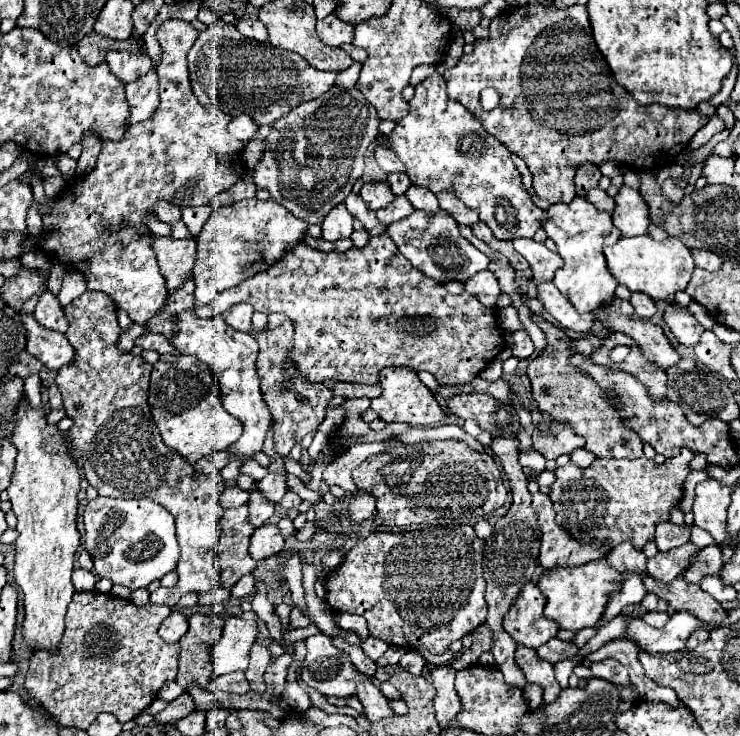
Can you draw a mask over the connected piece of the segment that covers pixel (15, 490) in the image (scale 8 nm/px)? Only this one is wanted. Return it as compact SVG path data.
M26 393L22 395L22 401L18 403L18 409L14 413L14 431L12 431L12 445L18 449L16 455L16 467L12 475L12 483L6 489L10 495L12 509L18 517L18 539L16 539L16 565L14 565L14 577L20 589L24 591L24 607L26 607L26 621L24 621L24 639L26 645L34 649L46 649L56 651L64 633L64 615L70 605L70 599L74 595L74 585L70 581L72 569L74 569L74 553L80 545L80 533L76 529L76 505L78 505L78 491L80 491L80 467L76 459L70 453L66 435L46 421L46 409L44 407L30 407Z

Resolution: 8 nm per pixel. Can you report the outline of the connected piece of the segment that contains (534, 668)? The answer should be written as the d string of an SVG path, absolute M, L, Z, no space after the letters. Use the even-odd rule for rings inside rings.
M518 643L516 645L516 663L520 665L522 673L526 675L526 679L530 683L540 683L544 687L544 703L550 703L552 699L556 699L556 695L560 693L560 685L554 679L554 667L548 661L540 659L534 649Z

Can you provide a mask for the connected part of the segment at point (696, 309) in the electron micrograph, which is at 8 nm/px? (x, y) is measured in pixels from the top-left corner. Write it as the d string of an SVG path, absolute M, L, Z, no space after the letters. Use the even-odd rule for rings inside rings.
M692 301L688 307L693 316L706 330L712 329L715 324L715 319L710 313L708 313L708 310L704 306Z

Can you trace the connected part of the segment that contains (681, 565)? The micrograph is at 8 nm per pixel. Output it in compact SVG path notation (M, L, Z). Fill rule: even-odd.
M684 543L676 549L670 549L666 553L658 553L656 557L648 559L648 573L660 581L660 583L670 583L672 579L680 577L692 563L692 559L700 553L700 547L694 543Z

